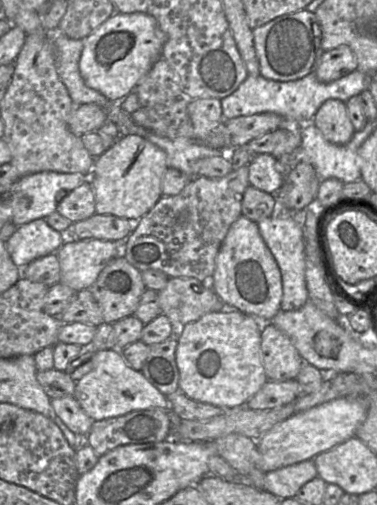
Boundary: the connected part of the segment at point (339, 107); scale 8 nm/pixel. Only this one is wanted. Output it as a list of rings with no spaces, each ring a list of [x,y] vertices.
[[[328,99],[323,102],[312,123],[327,141],[335,145],[347,144],[356,131],[348,116],[345,102],[339,99]]]

